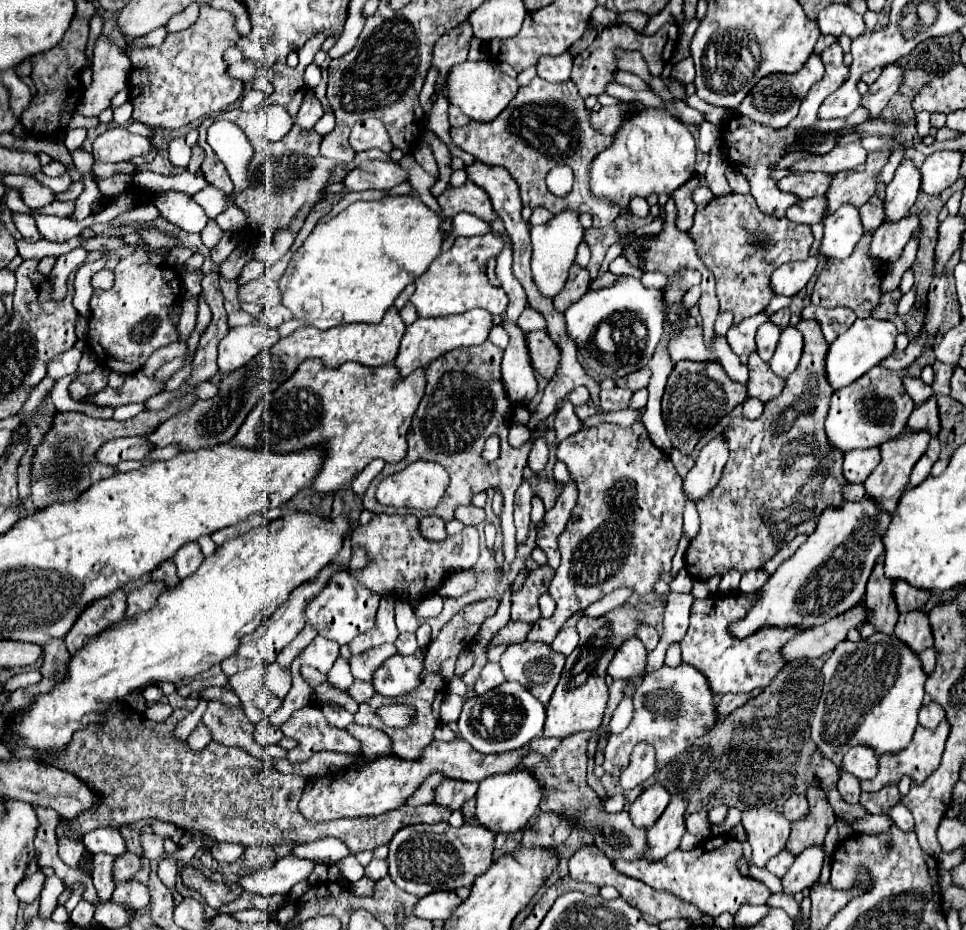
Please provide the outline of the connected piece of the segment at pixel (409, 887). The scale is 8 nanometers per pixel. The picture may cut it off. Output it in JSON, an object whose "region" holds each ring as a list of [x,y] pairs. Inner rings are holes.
{"region":[[[448,822],[436,824],[410,824],[400,828],[394,838],[390,840],[390,878],[402,890],[424,898],[438,890],[456,890],[456,888],[470,888],[474,878],[492,864],[496,834],[486,826],[468,826],[454,828]]]}

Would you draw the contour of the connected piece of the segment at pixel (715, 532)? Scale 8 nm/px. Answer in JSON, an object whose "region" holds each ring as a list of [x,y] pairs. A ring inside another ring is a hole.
{"region":[[[800,320],[796,328],[804,336],[804,352],[796,372],[786,380],[782,394],[766,404],[764,414],[758,420],[732,418],[726,428],[730,458],[724,466],[722,478],[716,488],[696,502],[700,530],[686,552],[686,570],[694,578],[708,580],[714,574],[726,574],[732,568],[740,570],[742,574],[762,568],[796,534],[812,534],[826,506],[842,504],[842,488],[848,486],[848,480],[842,476],[844,452],[828,442],[824,430],[830,396],[834,392],[826,376],[828,342],[822,336],[818,320]]]}

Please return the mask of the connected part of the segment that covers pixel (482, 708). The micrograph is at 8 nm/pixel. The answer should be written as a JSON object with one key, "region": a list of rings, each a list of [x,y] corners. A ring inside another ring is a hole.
{"region":[[[502,684],[482,696],[472,698],[470,702],[464,704],[462,714],[458,718],[458,730],[472,748],[476,748],[482,754],[492,754],[492,752],[506,752],[506,750],[516,750],[526,746],[532,738],[542,736],[546,720],[546,710],[536,700],[526,688],[520,688],[520,684]],[[474,724],[484,724],[480,728]]]}

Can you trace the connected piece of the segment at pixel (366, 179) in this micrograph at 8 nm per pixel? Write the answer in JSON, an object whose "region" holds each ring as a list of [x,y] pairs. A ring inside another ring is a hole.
{"region":[[[366,160],[344,178],[344,186],[352,192],[360,192],[360,190],[368,190],[368,188],[390,190],[406,180],[408,180],[408,170],[402,168],[400,162]]]}

